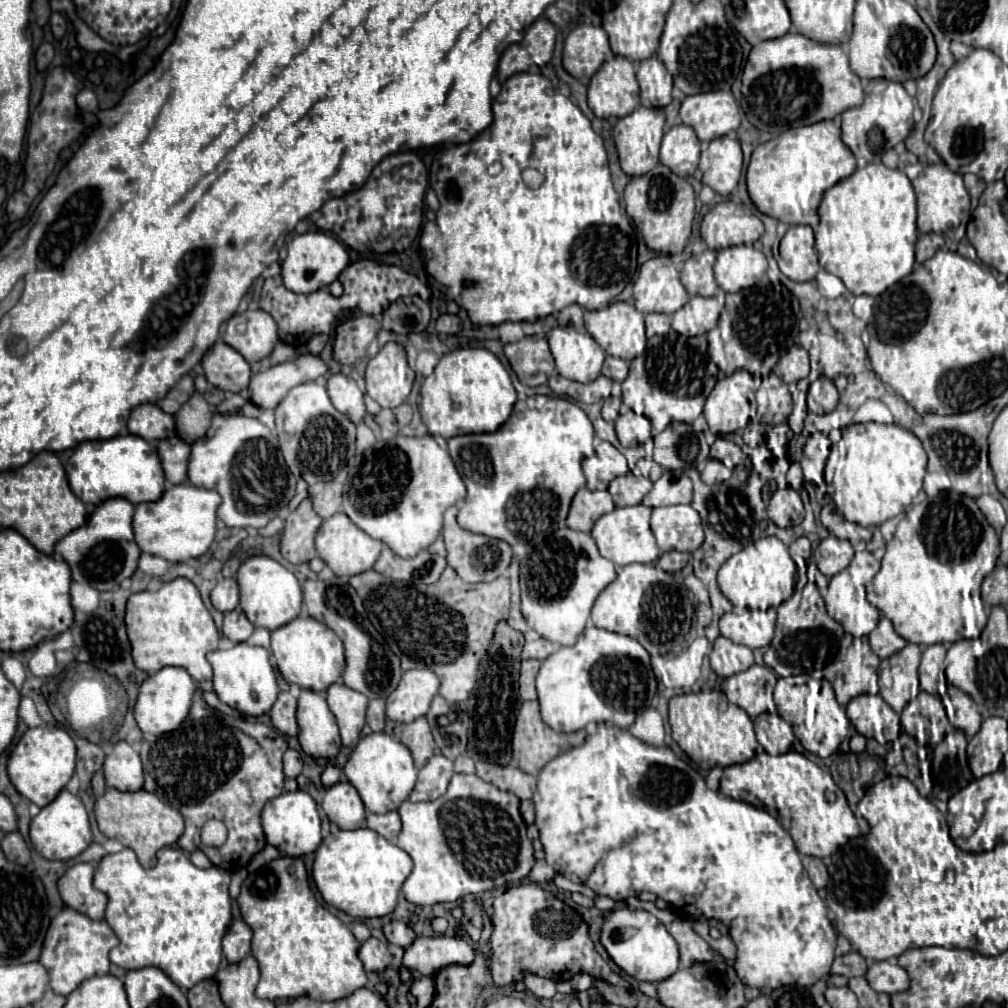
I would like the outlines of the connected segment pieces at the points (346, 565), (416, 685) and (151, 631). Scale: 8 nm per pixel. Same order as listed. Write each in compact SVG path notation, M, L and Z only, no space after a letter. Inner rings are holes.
M339 512L333 514L331 518L323 520L323 524L317 530L315 536L315 548L319 558L337 574L337 576L353 576L353 574L361 574L365 570L369 570L375 560L379 558L379 552L383 548L383 544L371 536L367 536L363 530L359 530L347 514Z
M407 670L399 686L385 700L385 716L393 722L413 722L427 714L437 690L439 678L431 670Z
M175 578L165 582L157 592L143 590L131 594L127 600L125 626L131 642L131 656L139 670L151 674L165 666L179 666L197 682L211 678L211 664L205 654L217 650L219 634L211 614L203 606L197 586L191 580Z

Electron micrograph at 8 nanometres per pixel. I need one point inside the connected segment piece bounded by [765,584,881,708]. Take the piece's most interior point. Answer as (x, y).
(807, 640)

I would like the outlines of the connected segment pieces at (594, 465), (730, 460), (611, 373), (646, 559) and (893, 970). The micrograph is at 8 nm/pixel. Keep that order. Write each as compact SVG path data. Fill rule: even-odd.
M597 442L595 454L583 460L583 472L589 490L605 490L615 476L629 472L625 456L611 442Z
M717 438L717 440L713 442L709 456L715 458L715 460L719 460L719 462L723 462L729 470L737 468L737 466L743 464L745 458L747 458L737 444L733 444L733 442L729 442L729 440L723 440L723 438Z
M607 356L605 358L603 376L611 378L611 380L617 380L617 382L623 382L627 378L627 372L629 372L629 364L625 360L615 358L615 356Z
M643 504L621 506L621 508L615 508L613 512L603 514L591 530L591 536L597 542L601 556L611 560L615 566L627 566L633 562L643 562L643 564L657 562L661 550L649 528L649 516L651 516L651 508Z
M873 962L865 974L869 986L889 996L909 990L909 976L897 962Z

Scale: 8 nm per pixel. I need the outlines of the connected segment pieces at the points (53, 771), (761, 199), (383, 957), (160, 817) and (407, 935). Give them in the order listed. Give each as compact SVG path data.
M59 726L29 728L7 760L7 774L21 796L37 806L47 806L59 790L69 782L75 770L75 744L71 736Z
M823 120L803 128L789 128L775 140L759 144L747 168L747 190L759 212L787 224L809 224L815 228L819 224L817 208L825 190L855 170L855 156L843 146L841 128L833 120Z
M369 936L361 946L359 946L359 960L363 962L367 972L381 972L389 966L391 954L385 946L385 942Z
M107 788L105 794L95 802L95 820L99 830L107 838L115 838L123 846L131 848L143 868L155 866L157 850L175 844L177 838L183 834L183 816L179 814L179 810L171 808L155 794L145 790L119 792L115 788Z
M399 920L387 922L387 924L383 926L383 934L385 934L385 938L387 938L391 944L397 944L397 946L401 946L401 948L409 946L411 940L415 938L413 928L407 926L407 924L403 924L403 922L399 922Z

